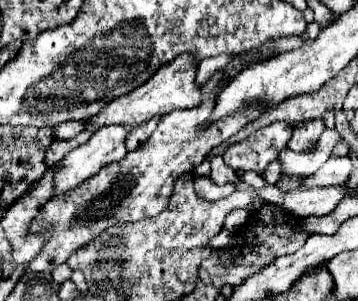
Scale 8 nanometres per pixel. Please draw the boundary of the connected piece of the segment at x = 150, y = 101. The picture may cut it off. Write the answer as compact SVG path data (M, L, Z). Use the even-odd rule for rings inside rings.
M188 52L180 54L176 60L168 62L168 66L160 66L160 70L156 70L156 74L152 74L152 78L138 90L132 90L130 94L118 96L114 102L108 102L100 114L90 118L90 122L86 124L86 130L96 132L98 128L110 126L110 124L120 124L120 126L126 126L128 130L132 130L132 128L144 124L148 118L164 116L164 114L170 114L172 110L180 110L180 108L200 106L202 86L196 84L196 70L198 70L198 64L192 58L192 54L188 54Z

